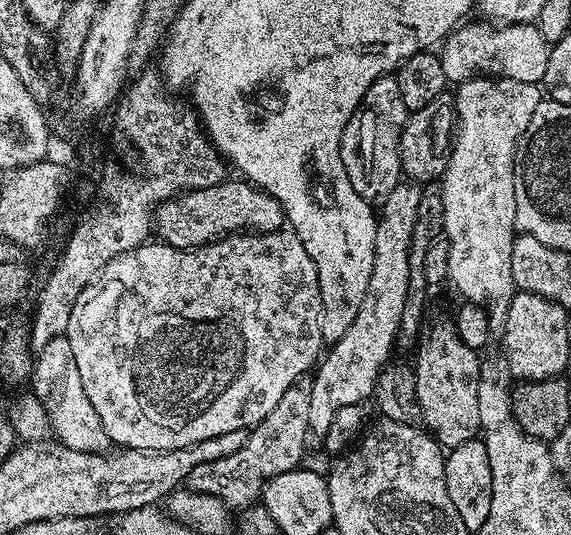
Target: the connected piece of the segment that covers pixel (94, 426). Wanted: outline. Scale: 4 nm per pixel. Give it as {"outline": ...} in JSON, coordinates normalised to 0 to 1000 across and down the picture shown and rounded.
{"outline":[[[116,624],[93,630],[93,637],[67,650],[60,665],[51,731],[65,742],[65,750],[72,750],[89,789],[95,819],[109,834],[172,850],[196,841],[198,830],[184,809],[184,794],[177,794],[177,779],[170,779],[170,764],[163,764],[156,742],[149,742],[142,695],[135,690],[135,675],[128,675],[128,645],[121,645]]]}

